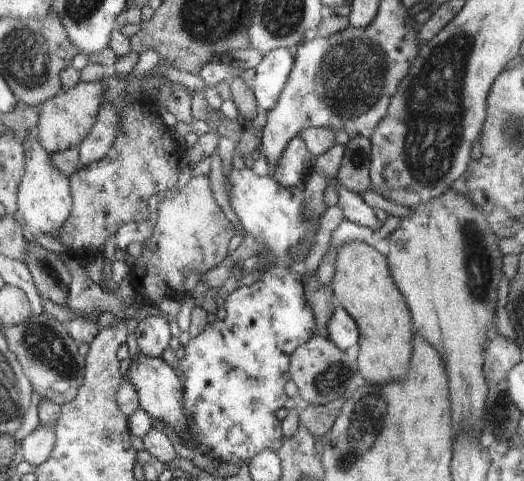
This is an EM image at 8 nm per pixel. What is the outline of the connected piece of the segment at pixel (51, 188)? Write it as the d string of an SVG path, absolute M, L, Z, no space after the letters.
M32 127L20 134L24 150L24 176L17 190L17 210L26 221L26 227L33 233L57 235L68 220L73 207L69 177L62 174L51 160L51 154L40 144L38 128Z

